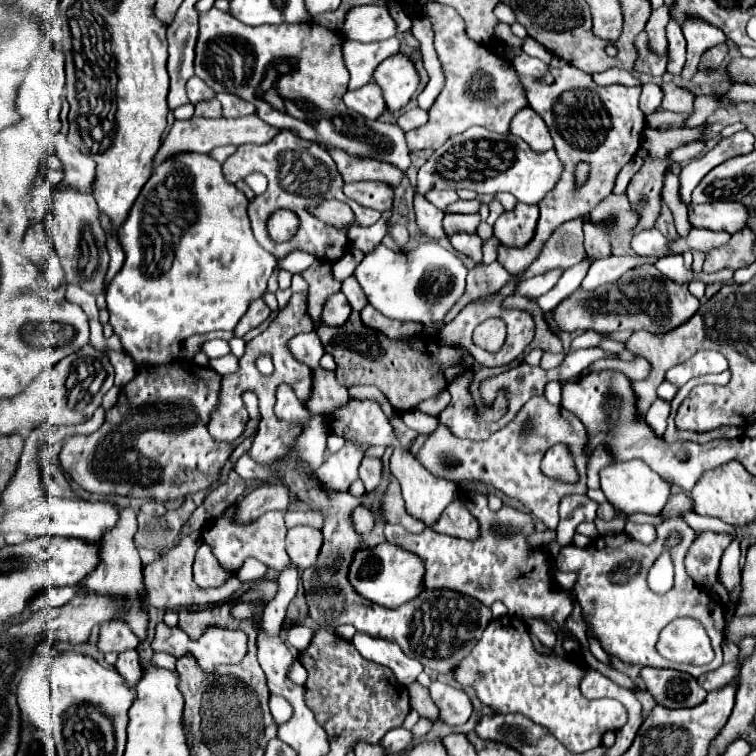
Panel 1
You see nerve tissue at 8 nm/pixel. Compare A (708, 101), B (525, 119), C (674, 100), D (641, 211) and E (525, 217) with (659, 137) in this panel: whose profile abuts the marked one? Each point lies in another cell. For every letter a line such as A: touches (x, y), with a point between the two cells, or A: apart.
A: touches (693, 128)
B: apart
C: apart
D: touches (656, 159)
E: apart

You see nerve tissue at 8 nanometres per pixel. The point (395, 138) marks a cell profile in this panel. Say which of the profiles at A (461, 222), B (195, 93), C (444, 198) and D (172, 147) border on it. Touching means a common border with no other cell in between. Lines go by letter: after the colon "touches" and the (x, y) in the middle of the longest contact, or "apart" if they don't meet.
A: apart
B: touches (205, 83)
C: apart
D: touches (267, 122)

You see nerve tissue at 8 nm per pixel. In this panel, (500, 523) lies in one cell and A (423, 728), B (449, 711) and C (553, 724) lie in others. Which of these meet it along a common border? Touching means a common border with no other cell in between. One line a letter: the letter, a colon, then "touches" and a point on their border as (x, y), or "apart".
A: apart
B: apart
C: touches (517, 616)

